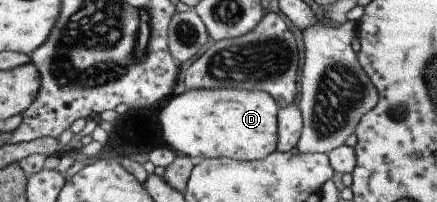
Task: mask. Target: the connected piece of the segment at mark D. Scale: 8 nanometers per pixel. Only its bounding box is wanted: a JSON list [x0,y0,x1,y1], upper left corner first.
[158,90,278,161]

